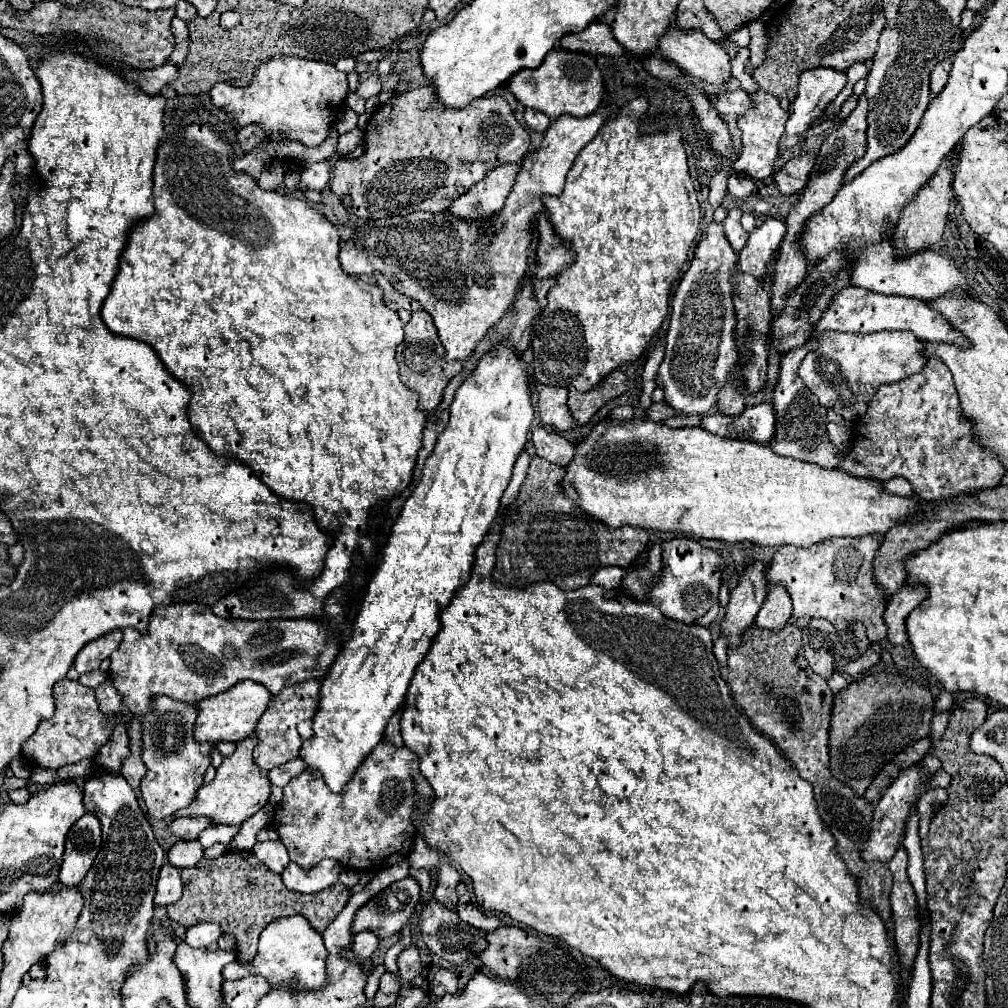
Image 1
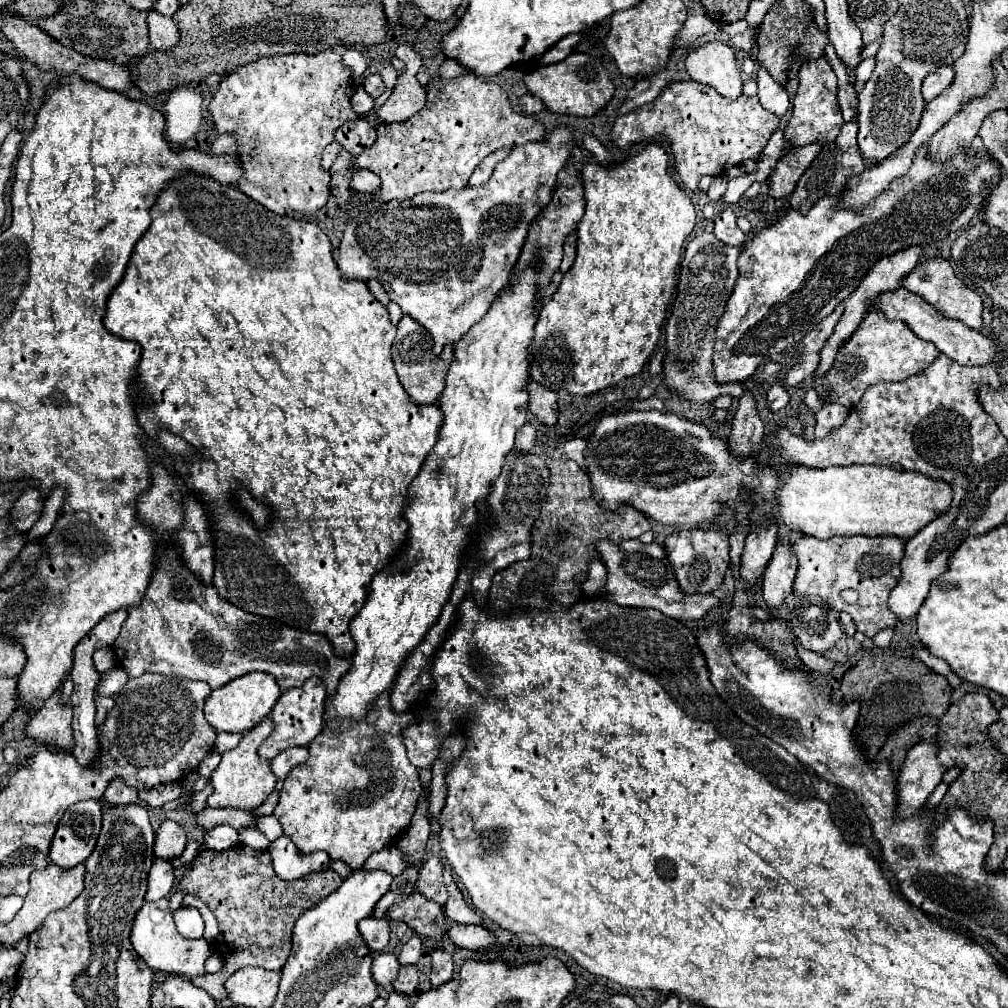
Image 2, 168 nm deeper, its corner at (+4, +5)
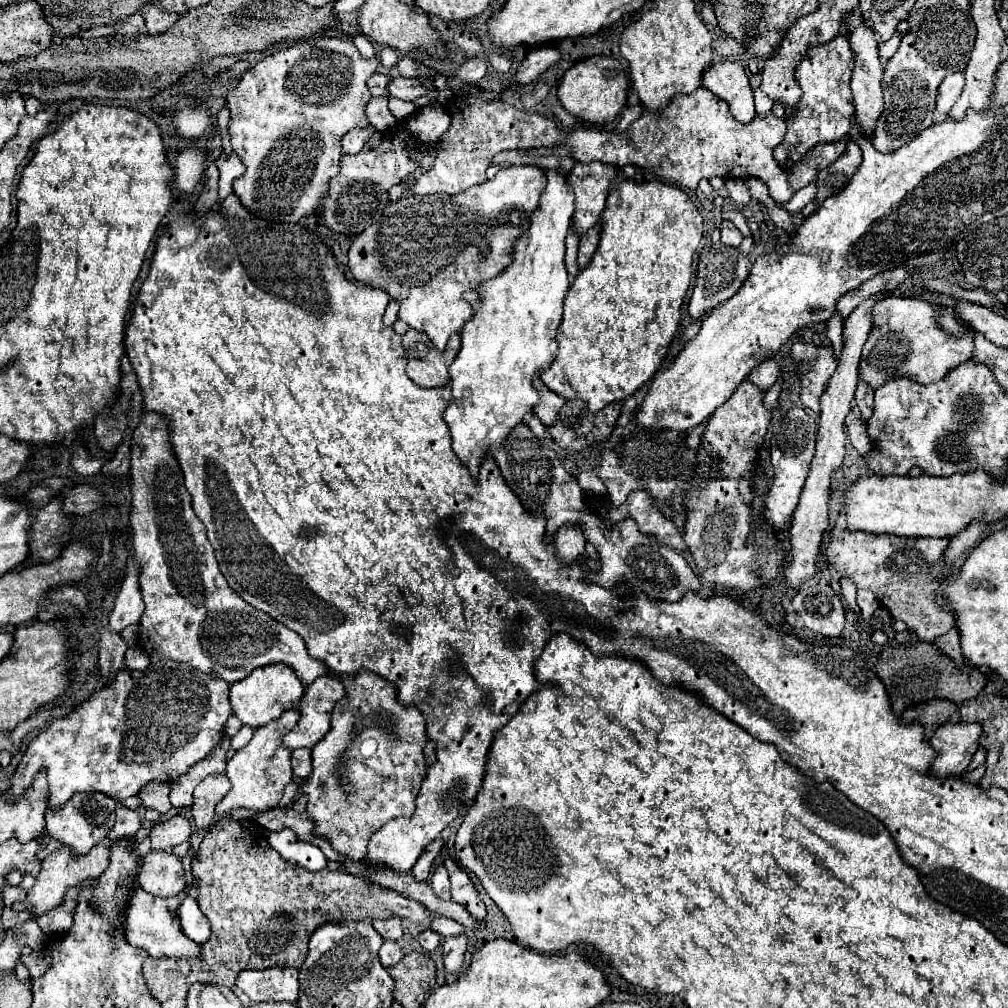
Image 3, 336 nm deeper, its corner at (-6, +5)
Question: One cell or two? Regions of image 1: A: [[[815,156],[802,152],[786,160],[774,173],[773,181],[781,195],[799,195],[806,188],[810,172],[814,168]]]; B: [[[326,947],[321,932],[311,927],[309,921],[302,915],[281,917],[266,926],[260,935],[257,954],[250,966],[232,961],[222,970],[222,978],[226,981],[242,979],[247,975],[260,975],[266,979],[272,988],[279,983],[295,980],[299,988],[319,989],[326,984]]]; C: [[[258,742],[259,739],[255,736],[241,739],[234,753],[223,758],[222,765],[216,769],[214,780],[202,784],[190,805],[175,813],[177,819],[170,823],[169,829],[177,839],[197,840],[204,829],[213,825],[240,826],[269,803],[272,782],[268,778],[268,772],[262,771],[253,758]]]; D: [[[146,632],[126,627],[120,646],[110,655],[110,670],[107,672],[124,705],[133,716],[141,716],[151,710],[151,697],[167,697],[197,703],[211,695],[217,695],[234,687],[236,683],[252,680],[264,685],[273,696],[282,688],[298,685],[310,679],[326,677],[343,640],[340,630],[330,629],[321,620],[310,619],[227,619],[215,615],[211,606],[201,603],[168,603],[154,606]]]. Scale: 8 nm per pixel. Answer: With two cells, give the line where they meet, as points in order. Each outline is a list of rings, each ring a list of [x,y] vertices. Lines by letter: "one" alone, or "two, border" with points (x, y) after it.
A: one
B: one
C: two, border (177, 818), (206, 816), (213, 824)
D: one

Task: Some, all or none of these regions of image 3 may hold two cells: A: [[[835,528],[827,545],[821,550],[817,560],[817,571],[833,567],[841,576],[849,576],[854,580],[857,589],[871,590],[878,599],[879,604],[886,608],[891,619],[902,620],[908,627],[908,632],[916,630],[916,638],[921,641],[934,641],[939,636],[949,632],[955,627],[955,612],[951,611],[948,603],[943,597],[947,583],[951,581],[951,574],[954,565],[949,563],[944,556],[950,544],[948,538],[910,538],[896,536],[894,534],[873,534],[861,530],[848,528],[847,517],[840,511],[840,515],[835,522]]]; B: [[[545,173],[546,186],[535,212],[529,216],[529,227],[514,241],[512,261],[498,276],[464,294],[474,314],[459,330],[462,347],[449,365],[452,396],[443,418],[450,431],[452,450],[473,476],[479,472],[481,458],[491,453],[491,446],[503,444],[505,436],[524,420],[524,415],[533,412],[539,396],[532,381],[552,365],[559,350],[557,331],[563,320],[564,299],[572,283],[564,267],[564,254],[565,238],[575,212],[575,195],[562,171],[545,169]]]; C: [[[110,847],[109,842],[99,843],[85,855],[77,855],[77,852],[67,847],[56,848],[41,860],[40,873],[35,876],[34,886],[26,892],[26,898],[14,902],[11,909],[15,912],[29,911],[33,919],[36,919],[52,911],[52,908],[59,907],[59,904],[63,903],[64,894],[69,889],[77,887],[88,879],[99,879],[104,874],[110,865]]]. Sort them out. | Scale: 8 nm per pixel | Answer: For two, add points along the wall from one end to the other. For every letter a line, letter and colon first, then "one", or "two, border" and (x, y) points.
A: one
B: one
C: one

